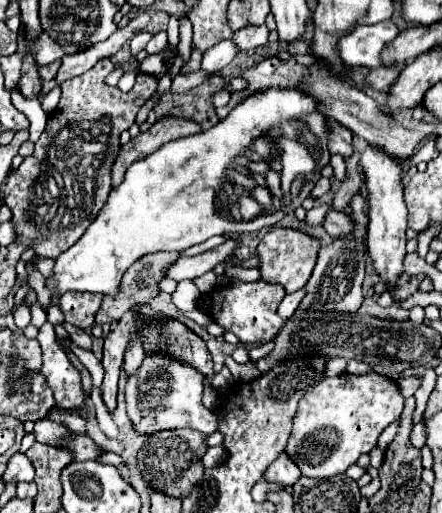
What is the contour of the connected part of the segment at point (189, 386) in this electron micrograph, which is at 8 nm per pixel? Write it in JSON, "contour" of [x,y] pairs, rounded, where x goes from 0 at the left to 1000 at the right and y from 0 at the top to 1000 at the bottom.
{"contour":[[[333,688],[319,715],[310,719],[305,731],[292,735],[283,754],[287,809],[301,832],[319,848],[342,848],[351,840],[405,836],[405,832],[446,836],[468,848],[486,844],[500,817],[491,813],[491,805],[468,801],[455,786],[459,743],[464,731],[441,723],[432,712],[391,704],[387,696],[373,696],[364,688]]]}

